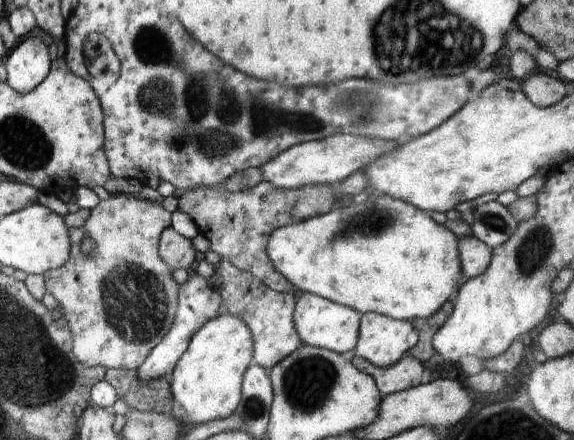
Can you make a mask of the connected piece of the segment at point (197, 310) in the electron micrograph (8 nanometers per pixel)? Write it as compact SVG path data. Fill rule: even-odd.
M200 274L188 276L188 279L180 284L178 309L176 309L174 323L172 323L168 335L152 349L149 358L137 369L138 379L146 381L146 383L154 381L154 379L160 379L160 377L170 379L172 371L174 371L174 365L178 363L178 359L186 351L192 336L206 321L214 319L219 314L218 311L220 311L222 301L221 295L212 287L211 282L205 280Z

